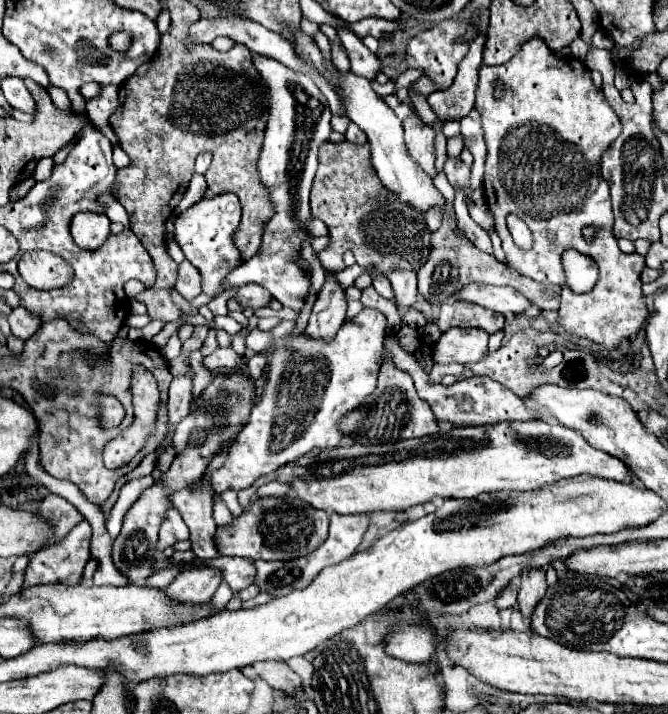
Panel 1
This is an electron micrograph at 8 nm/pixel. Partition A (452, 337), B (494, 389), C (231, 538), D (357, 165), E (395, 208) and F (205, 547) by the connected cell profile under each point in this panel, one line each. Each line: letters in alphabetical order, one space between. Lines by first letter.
A
B
C
D E
F

